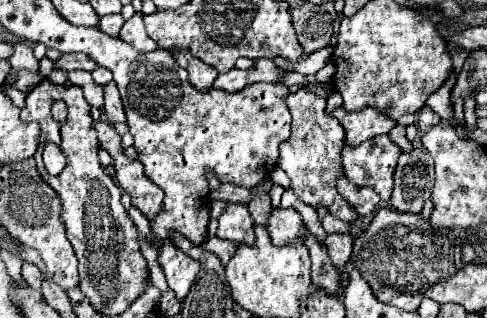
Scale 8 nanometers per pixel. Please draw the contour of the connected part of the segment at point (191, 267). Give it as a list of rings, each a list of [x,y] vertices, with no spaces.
[[[170,241],[160,249],[160,265],[164,269],[166,281],[170,285],[170,289],[174,289],[176,299],[184,299],[190,291],[190,285],[194,283],[198,271],[200,271],[200,263],[192,257],[188,257],[186,253],[182,253],[176,245],[172,245]]]

